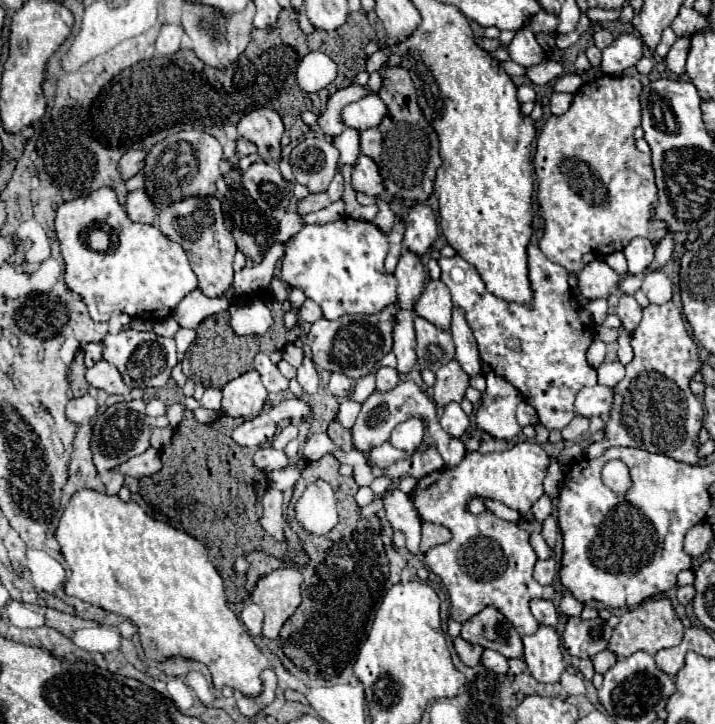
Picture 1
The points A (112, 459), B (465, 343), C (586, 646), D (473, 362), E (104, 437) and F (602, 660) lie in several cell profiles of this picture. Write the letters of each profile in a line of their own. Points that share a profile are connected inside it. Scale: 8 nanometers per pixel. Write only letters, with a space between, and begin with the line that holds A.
A E
B D
C
F

